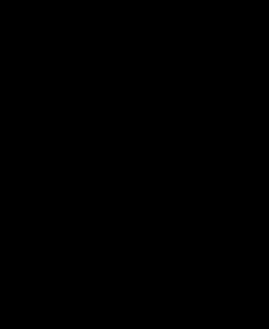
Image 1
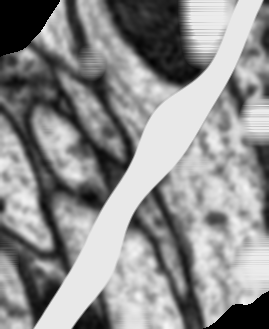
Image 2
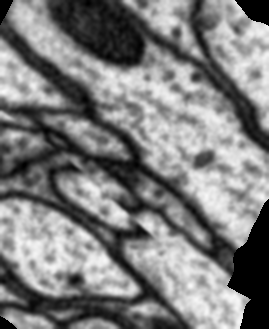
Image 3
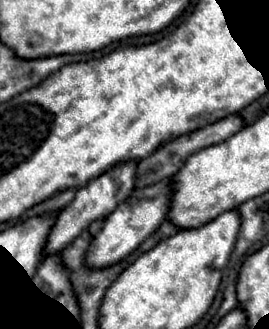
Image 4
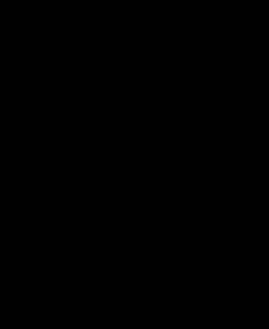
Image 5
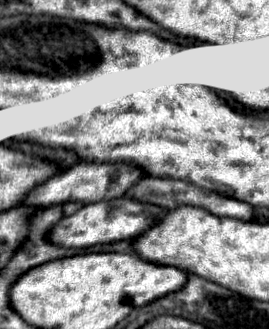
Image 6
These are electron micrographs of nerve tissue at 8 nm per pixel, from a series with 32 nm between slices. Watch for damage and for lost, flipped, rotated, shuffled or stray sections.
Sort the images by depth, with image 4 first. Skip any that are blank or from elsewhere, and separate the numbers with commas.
4, 6, 2, 3

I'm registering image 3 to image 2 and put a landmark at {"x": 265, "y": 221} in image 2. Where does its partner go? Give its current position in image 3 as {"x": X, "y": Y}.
{"x": 247, "y": 136}

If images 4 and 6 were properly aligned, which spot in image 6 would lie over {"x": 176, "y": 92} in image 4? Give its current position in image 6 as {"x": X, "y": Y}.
{"x": 217, "y": 156}

